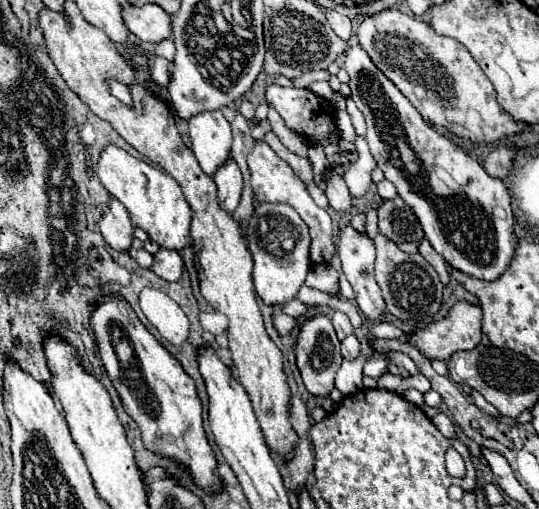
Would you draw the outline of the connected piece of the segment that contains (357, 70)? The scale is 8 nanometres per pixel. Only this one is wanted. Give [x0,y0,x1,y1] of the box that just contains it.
[344,46,514,282]

